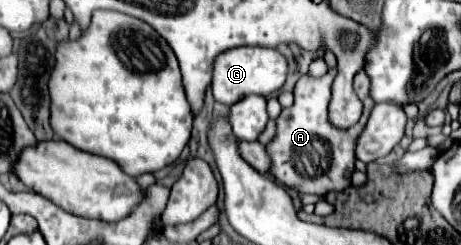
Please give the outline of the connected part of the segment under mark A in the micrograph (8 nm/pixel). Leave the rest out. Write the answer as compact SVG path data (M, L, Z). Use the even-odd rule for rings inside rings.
M331 68L323 78L303 76L295 86L295 102L283 108L277 118L277 132L273 140L265 146L269 154L269 174L287 188L295 188L299 194L315 194L323 198L327 192L341 192L351 186L351 174L355 170L355 148L357 140L367 124L367 118L375 106L369 94L369 78L363 70L357 72L353 88L363 102L361 120L349 130L337 130L327 120L329 92L337 76L337 68Z

